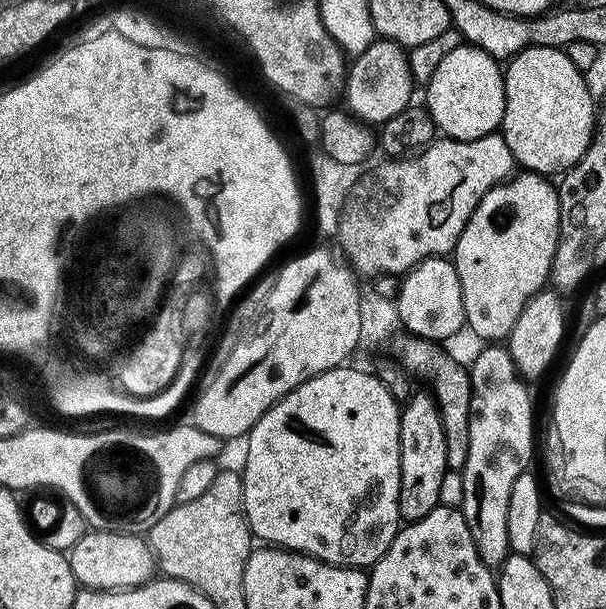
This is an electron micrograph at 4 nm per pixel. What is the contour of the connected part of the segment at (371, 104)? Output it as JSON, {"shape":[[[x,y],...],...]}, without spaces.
{"shape":[[[382,37],[365,49],[365,53],[354,56],[351,72],[347,75],[346,110],[354,115],[360,123],[382,125],[389,121],[401,109],[412,102],[411,67],[407,64],[408,52],[397,43]]]}

